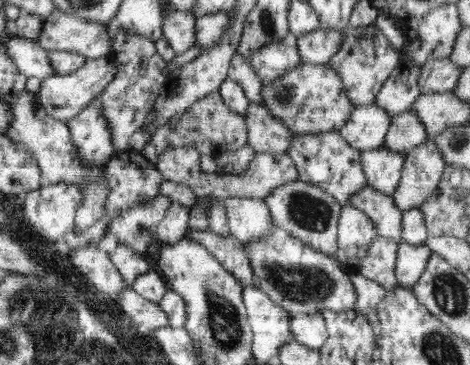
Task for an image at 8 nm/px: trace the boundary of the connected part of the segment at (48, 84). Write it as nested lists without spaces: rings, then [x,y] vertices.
[[[112,56],[102,58],[88,58],[86,62],[69,75],[53,75],[41,81],[37,94],[40,105],[43,105],[46,113],[58,121],[67,122],[77,117],[91,102],[99,98],[102,89],[115,77],[115,60]]]

